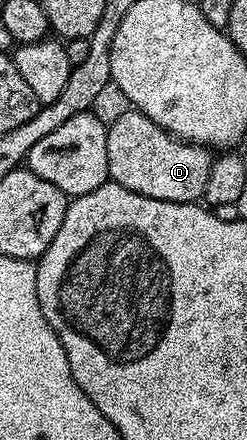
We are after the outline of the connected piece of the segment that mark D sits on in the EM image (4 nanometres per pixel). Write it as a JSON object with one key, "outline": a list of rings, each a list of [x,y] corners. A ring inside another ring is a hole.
{"outline":[[[129,110],[122,112],[113,121],[109,121],[108,134],[108,174],[115,184],[124,186],[124,190],[132,190],[136,194],[144,194],[148,198],[160,198],[164,202],[180,202],[193,204],[201,201],[208,186],[208,172],[212,170],[214,156],[211,149],[203,148],[201,144],[189,144],[180,140],[170,132],[165,132],[152,118],[142,112]]]}

